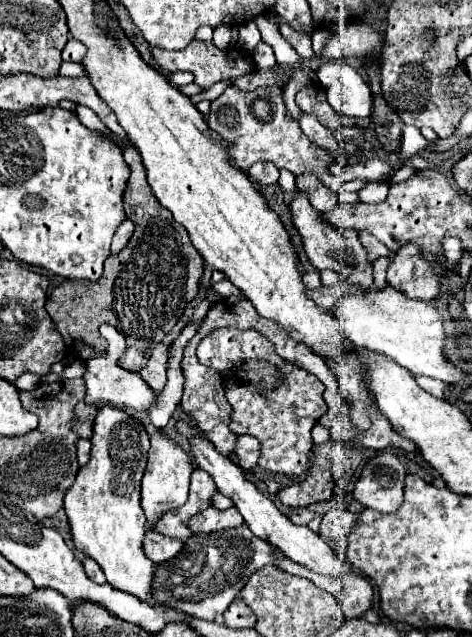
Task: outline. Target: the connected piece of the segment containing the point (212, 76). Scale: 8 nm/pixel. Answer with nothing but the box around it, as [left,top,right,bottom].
[150,41,258,91]

